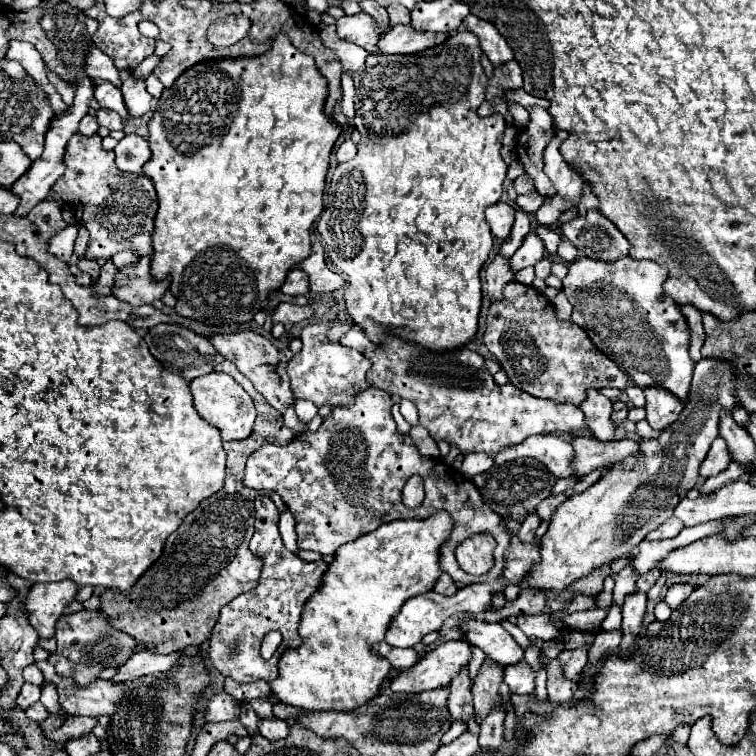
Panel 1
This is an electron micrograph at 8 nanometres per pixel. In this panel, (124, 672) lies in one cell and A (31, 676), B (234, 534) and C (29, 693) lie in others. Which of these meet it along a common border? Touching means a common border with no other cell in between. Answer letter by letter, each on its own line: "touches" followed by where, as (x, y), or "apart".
A: apart
B: touches (160, 653)
C: apart

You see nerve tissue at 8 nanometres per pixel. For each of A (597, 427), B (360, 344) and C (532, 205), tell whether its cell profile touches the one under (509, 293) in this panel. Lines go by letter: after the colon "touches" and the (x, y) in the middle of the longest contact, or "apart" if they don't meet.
A: touches (586, 394)
B: touches (541, 398)
C: apart

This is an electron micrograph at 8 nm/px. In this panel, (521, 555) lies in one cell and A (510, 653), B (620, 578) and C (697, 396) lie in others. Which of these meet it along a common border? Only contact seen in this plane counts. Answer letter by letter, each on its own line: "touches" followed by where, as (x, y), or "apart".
A: apart
B: apart
C: touches (534, 563)

